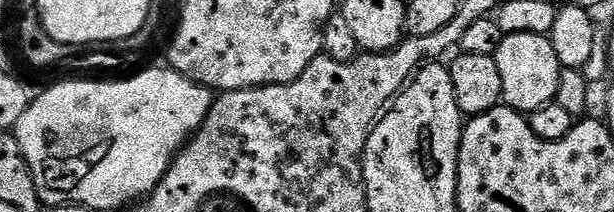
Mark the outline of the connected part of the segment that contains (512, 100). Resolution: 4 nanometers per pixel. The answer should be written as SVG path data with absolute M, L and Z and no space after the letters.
M527 32L506 34L495 57L499 64L499 80L503 80L501 96L504 105L528 116L556 99L563 67L548 36Z

